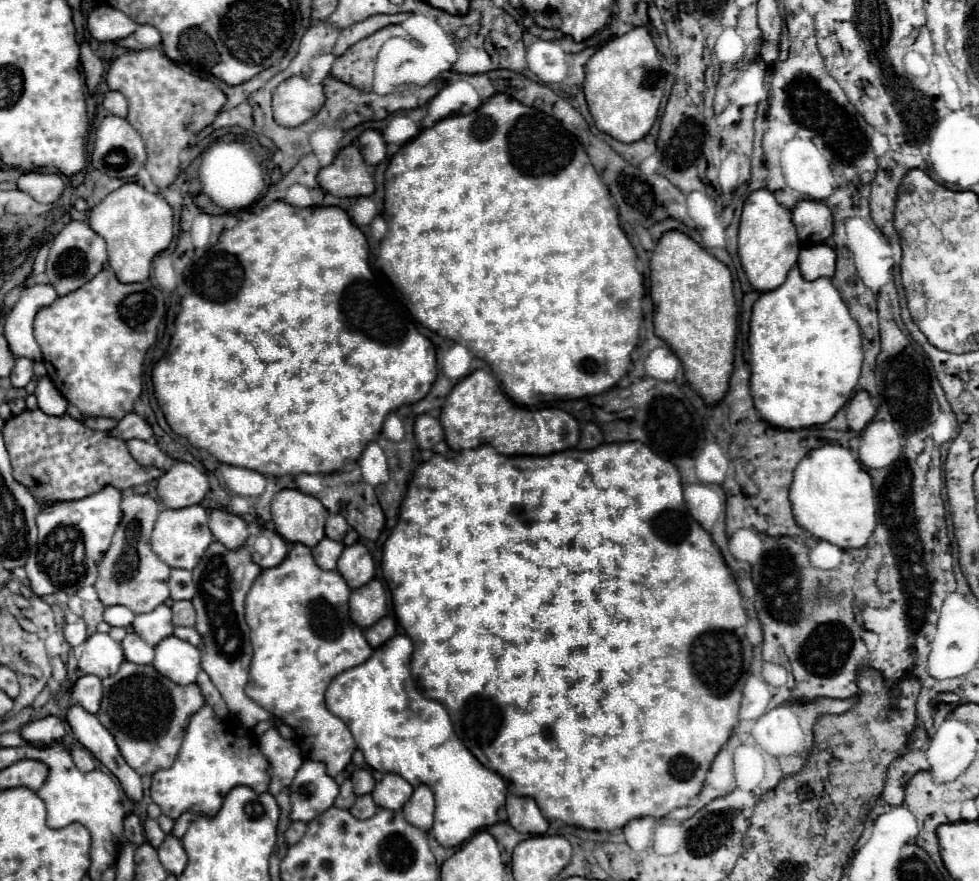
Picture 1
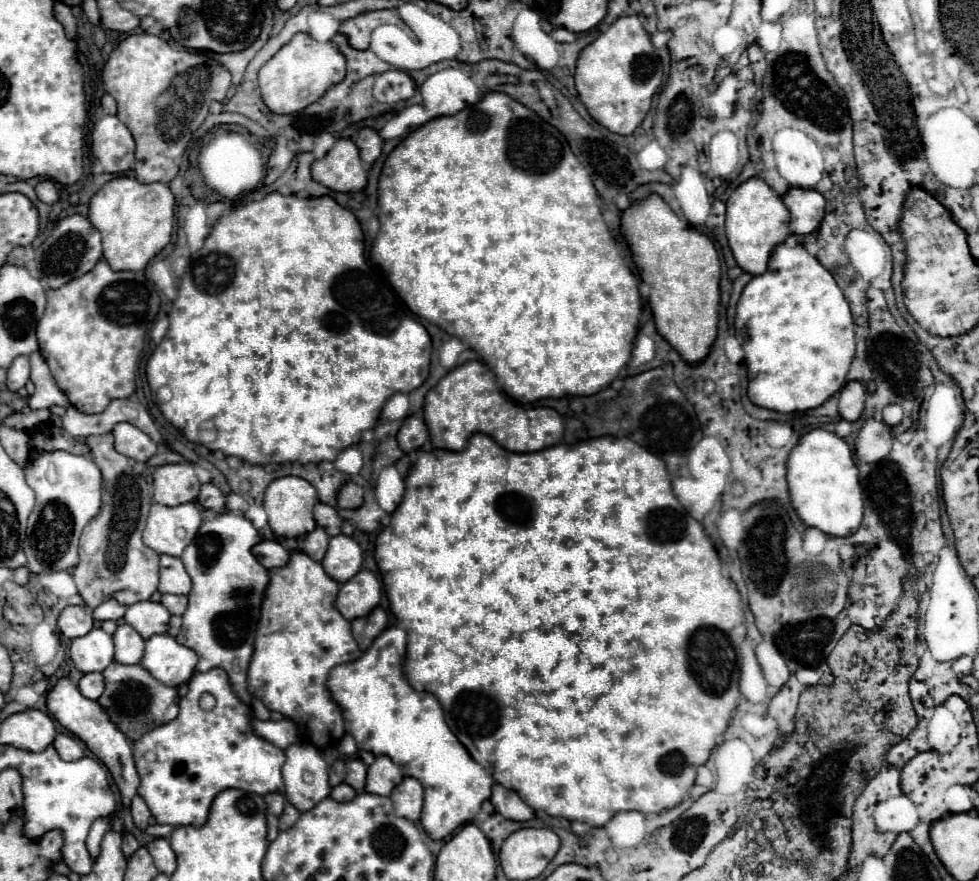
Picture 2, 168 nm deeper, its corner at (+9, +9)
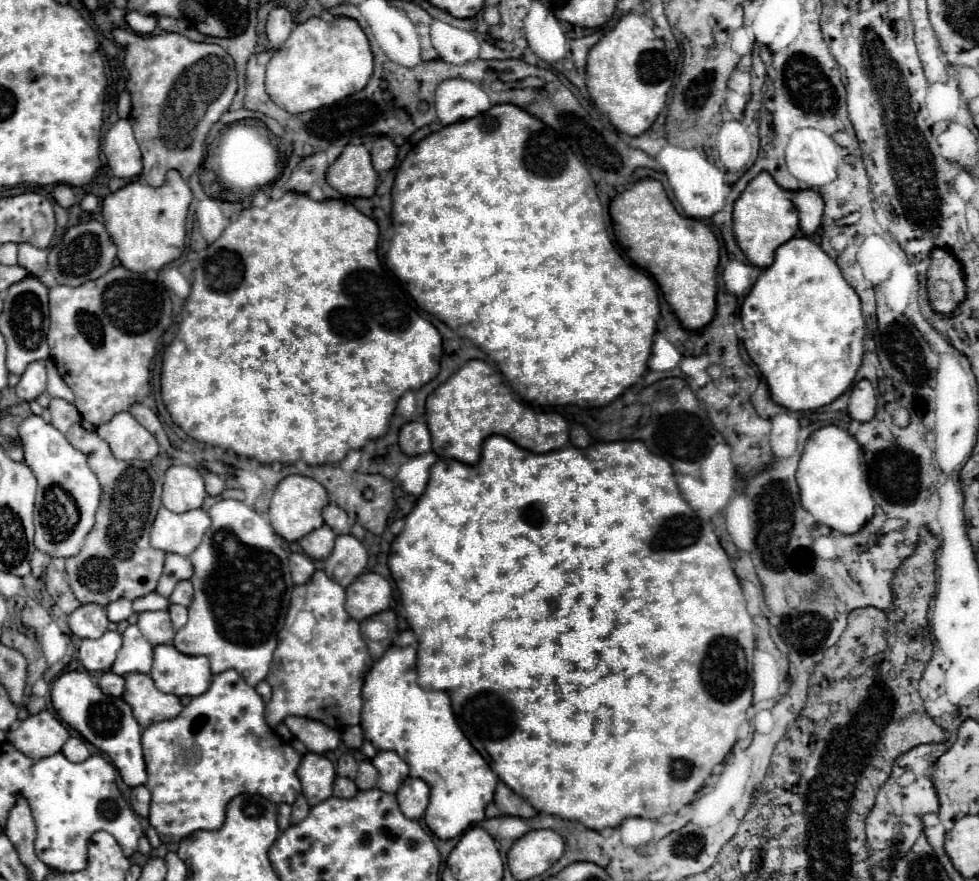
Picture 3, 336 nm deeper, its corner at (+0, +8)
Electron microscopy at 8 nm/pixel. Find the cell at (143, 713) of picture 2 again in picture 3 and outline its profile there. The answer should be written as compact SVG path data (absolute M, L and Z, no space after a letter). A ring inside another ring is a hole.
M126 674L126 690L122 698L132 706L134 718L142 728L148 724L178 716L182 704L178 696L160 692L148 674Z

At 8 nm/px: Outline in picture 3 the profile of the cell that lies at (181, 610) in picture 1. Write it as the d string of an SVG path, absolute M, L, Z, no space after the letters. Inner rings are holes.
M180 580L170 596L170 602L172 604L182 604L182 606L188 606L192 602L192 596L194 596L194 590L192 590L192 584L188 580Z

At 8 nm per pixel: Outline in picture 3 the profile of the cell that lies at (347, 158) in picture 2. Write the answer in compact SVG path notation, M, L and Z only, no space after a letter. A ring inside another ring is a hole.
M356 144L344 148L340 158L328 168L326 180L348 198L370 198L378 186L378 174L372 168L370 152Z

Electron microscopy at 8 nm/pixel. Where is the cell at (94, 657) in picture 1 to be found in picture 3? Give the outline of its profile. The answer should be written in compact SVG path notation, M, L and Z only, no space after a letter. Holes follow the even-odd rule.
M106 632L96 640L82 640L78 658L88 672L106 672L112 668L120 648L122 636L118 632Z

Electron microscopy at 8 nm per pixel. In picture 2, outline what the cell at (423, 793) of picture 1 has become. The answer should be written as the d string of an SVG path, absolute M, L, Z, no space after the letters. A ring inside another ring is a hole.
M405 777L391 795L395 815L401 815L403 819L409 821L419 821L421 817L421 807L423 807L423 787L417 779Z

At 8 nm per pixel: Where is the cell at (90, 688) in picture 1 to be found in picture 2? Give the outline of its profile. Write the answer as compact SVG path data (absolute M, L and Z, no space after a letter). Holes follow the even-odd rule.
M85 673L81 679L79 679L79 691L81 695L85 695L87 699L93 699L97 701L103 693L103 675L101 673Z

